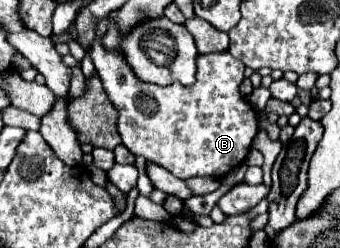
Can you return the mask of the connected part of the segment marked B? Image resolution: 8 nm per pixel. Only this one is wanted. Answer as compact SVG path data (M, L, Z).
M99 18L89 54L103 90L119 114L117 130L121 144L131 154L163 166L181 180L193 176L223 178L229 170L245 162L259 126L253 106L241 100L239 94L239 84L245 78L243 62L233 58L229 52L199 54L194 84L171 84L161 88L139 80L121 50L107 50L103 46L103 34L105 18Z

